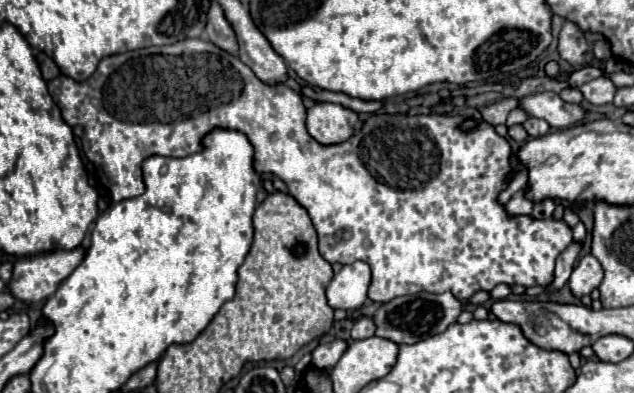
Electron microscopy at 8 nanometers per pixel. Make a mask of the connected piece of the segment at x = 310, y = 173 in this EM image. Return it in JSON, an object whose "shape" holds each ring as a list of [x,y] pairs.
{"shape":[[[182,40],[170,46],[152,46],[152,48],[140,48],[140,50],[132,50],[132,52],[124,52],[124,54],[114,54],[108,58],[102,58],[98,64],[98,70],[84,82],[76,82],[68,76],[58,76],[54,80],[48,82],[48,90],[50,96],[54,98],[54,102],[58,104],[58,108],[62,110],[62,116],[66,120],[66,124],[70,126],[84,126],[84,136],[82,136],[82,150],[88,156],[90,162],[94,162],[96,170],[100,170],[102,176],[102,184],[112,192],[112,198],[116,202],[126,200],[126,198],[134,198],[140,196],[146,186],[144,186],[144,178],[142,178],[142,164],[146,158],[150,156],[172,156],[172,158],[184,158],[196,152],[202,152],[202,138],[206,138],[212,130],[222,128],[222,130],[238,130],[242,134],[248,136],[250,144],[254,146],[254,170],[258,174],[264,172],[272,172],[274,176],[278,176],[286,186],[288,186],[288,194],[292,198],[296,198],[296,202],[306,208],[306,212],[312,218],[312,224],[318,232],[318,246],[320,246],[320,254],[324,260],[328,260],[330,264],[338,262],[338,264],[346,264],[346,262],[356,262],[362,260],[372,268],[372,284],[368,290],[368,298],[374,302],[390,302],[396,296],[402,294],[416,294],[416,292],[452,292],[458,300],[466,300],[470,296],[474,296],[480,290],[490,292],[494,286],[498,284],[522,284],[522,286],[546,286],[552,282],[552,274],[554,274],[554,262],[560,256],[560,252],[564,252],[570,244],[572,244],[572,230],[562,222],[562,220],[532,220],[528,216],[516,216],[510,218],[504,212],[504,206],[498,204],[496,196],[498,192],[506,186],[506,174],[510,170],[510,144],[506,142],[506,138],[498,136],[494,132],[494,128],[490,124],[486,124],[484,120],[478,120],[478,128],[474,132],[462,132],[460,130],[460,122],[464,120],[464,116],[442,116],[442,114],[428,114],[428,116],[404,116],[404,114],[382,114],[382,116],[372,116],[366,124],[362,124],[358,128],[358,132],[346,140],[344,144],[334,144],[334,146],[322,146],[318,144],[306,130],[306,108],[302,104],[300,94],[296,94],[292,88],[288,88],[286,84],[276,84],[276,86],[268,86],[264,82],[260,82],[256,78],[256,74],[250,70],[250,66],[246,66],[238,56],[228,54],[224,50],[220,50],[218,46],[214,46],[212,42],[206,40]]]}

